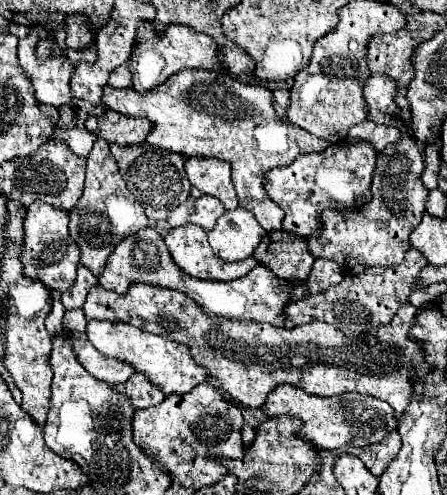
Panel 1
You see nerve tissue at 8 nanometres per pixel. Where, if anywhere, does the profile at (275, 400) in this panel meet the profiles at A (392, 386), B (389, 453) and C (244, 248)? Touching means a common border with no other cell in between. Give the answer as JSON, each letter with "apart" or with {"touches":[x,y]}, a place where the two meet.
{"A":{"touches":[333,396]},"B":{"touches":[377,442]},"C":"apart"}

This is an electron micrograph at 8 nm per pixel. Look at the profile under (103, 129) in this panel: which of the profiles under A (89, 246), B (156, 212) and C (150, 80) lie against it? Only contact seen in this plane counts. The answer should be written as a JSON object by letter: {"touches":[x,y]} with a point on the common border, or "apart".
{"A":{"touches":[104,140]},"B":{"touches":[127,145]},"C":"apart"}

